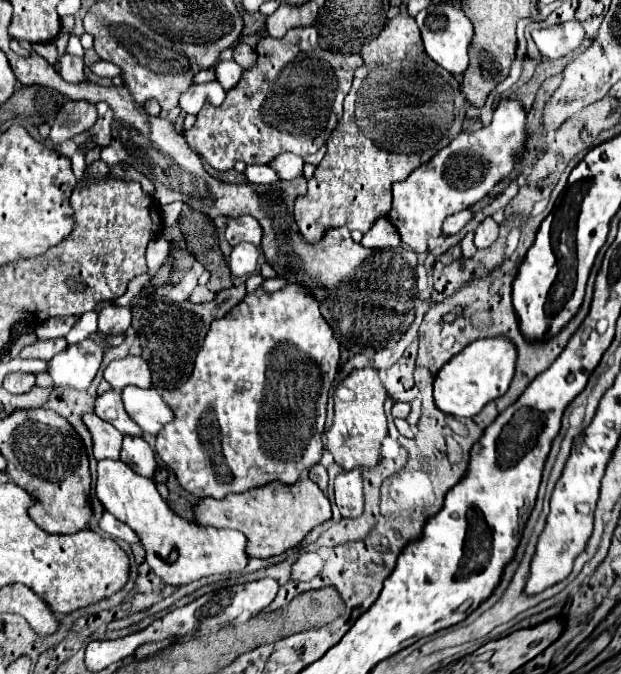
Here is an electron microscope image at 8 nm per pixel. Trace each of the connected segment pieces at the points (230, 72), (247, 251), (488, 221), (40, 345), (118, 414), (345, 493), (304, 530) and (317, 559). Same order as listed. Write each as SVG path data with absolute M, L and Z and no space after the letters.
M220 61L220 63L216 65L218 81L220 81L220 85L222 85L226 91L232 89L232 87L240 81L242 73L244 73L244 69L242 69L236 61Z
M240 243L232 249L228 267L232 275L252 275L256 271L260 249L252 243Z
M486 217L478 229L476 229L476 247L478 249L486 249L490 247L494 241L498 239L498 225L494 223L492 217Z
M64 337L48 339L48 341L36 341L34 345L24 347L20 357L22 359L44 359L44 361L50 361L54 355L62 353L66 347L68 347L68 343L66 343Z
M110 389L104 395L98 397L96 401L96 415L108 423L112 423L120 433L132 435L132 437L142 437L142 429L128 417L122 405L122 397L118 391Z
M360 469L344 471L334 479L336 489L336 505L342 517L358 517L364 507L364 491L362 491L362 473Z
M300 479L292 485L264 485L260 489L250 489L248 493L228 495L224 499L202 499L196 507L196 519L202 525L230 527L238 529L248 537L250 557L274 557L296 547L316 525L332 517L328 497L310 481Z
M302 553L292 567L292 577L300 581L314 579L324 567L324 559L318 553Z

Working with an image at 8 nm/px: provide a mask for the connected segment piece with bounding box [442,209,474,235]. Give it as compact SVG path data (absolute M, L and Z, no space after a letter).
M464 209L464 213L456 213L456 215L448 217L448 221L444 221L444 225L442 225L444 235L454 235L454 233L458 233L472 217L474 217L474 213L472 213L470 209Z

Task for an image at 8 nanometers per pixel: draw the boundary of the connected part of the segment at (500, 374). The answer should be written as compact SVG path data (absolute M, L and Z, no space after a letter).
M506 337L474 341L456 357L452 357L452 361L448 361L436 375L434 401L438 409L454 417L474 417L488 401L500 397L508 389L514 373L514 363L516 347L506 341Z

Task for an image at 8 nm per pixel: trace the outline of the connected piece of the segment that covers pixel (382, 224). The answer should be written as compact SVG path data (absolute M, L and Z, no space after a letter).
M378 219L362 237L364 247L398 247L400 235L388 219Z

